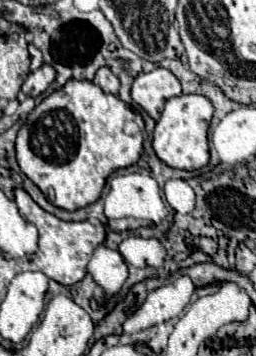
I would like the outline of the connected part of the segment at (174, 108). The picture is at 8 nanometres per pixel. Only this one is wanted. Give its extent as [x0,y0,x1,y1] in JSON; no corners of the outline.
[153,94,213,170]

